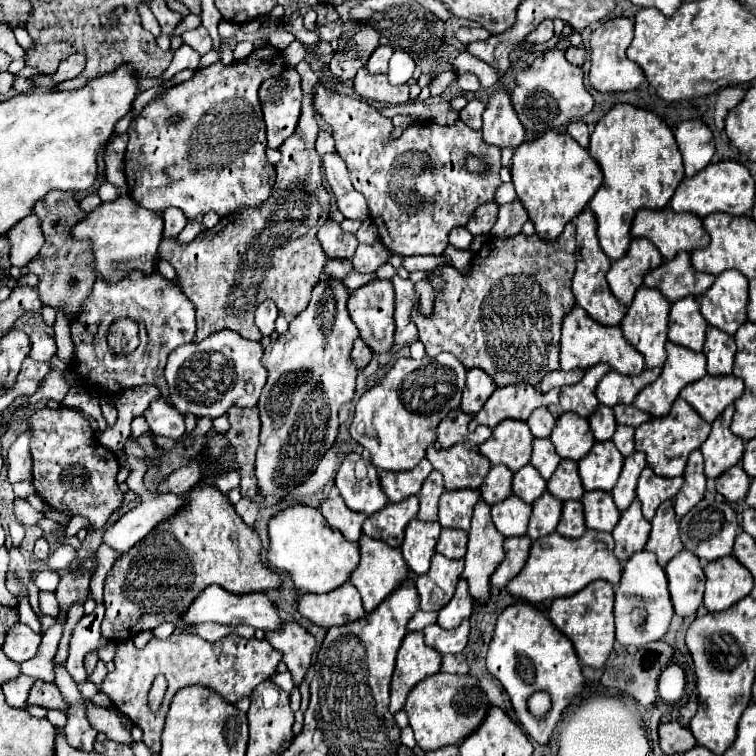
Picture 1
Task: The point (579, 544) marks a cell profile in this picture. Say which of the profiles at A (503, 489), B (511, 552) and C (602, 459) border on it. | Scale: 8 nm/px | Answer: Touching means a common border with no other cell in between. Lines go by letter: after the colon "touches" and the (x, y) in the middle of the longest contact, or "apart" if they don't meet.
A: apart
B: touches (522, 566)
C: apart

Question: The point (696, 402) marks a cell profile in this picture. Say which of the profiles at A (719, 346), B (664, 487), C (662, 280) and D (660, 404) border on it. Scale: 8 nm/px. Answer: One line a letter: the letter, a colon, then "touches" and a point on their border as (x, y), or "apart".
A: touches (718, 375)
B: apart
C: apart
D: touches (691, 383)

